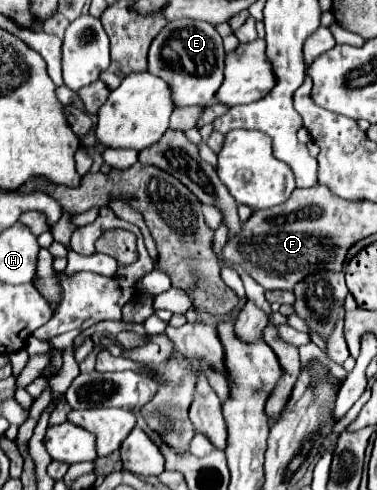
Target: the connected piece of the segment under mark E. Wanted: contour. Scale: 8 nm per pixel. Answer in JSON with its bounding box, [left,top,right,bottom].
[148,21,224,107]

